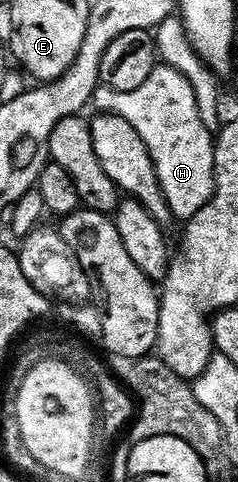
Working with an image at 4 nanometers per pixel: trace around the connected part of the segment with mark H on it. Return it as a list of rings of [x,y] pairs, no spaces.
[[[159,62],[148,73],[144,85],[136,89],[114,91],[99,86],[94,93],[93,106],[99,112],[119,115],[140,133],[140,141],[148,145],[160,189],[168,201],[171,216],[185,221],[197,213],[214,195],[215,136],[200,121],[192,85],[175,67]]]

